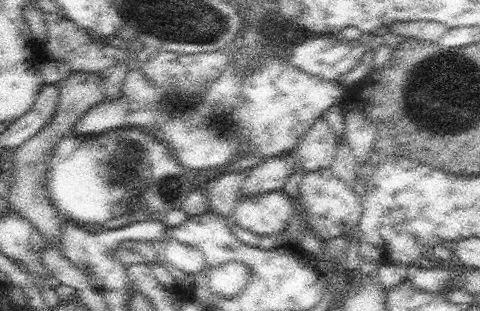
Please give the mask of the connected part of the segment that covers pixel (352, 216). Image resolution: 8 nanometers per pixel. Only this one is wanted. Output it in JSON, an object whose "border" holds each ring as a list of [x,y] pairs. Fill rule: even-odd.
{"border":[[[331,167],[305,173],[298,190],[300,194],[297,203],[305,211],[311,230],[323,240],[351,234],[362,218],[364,198],[361,198],[349,183],[339,180]]]}

